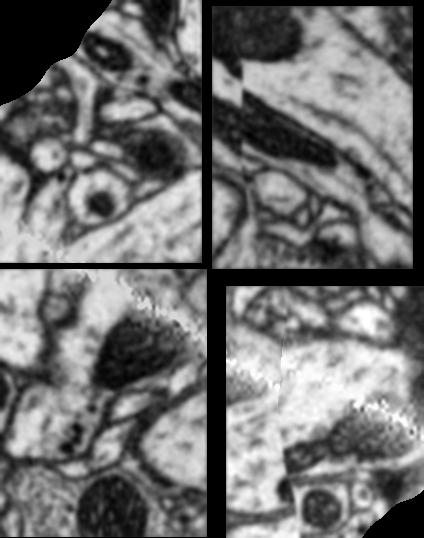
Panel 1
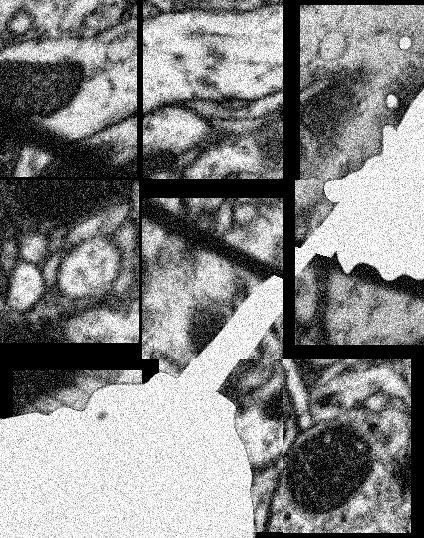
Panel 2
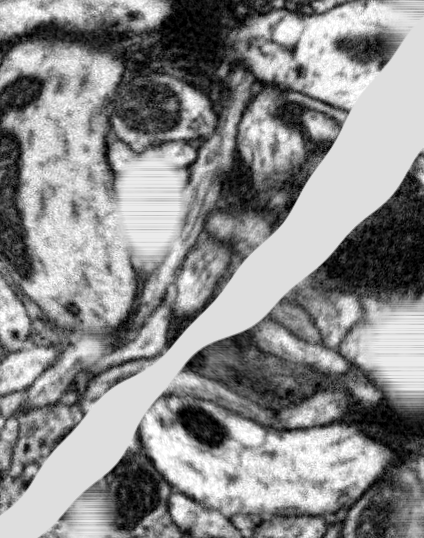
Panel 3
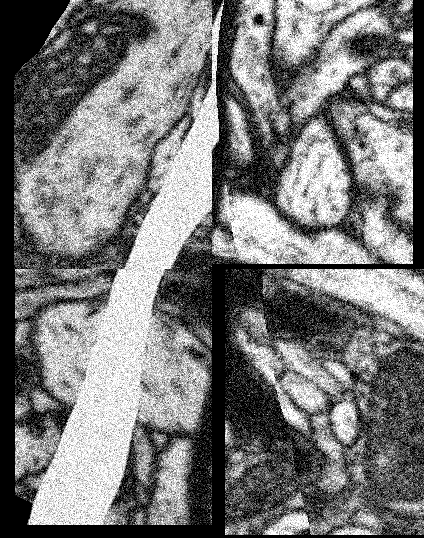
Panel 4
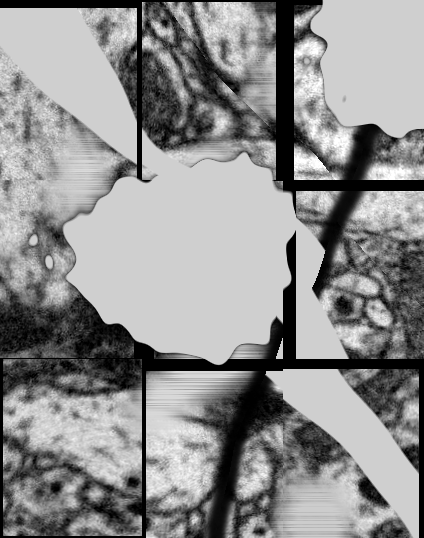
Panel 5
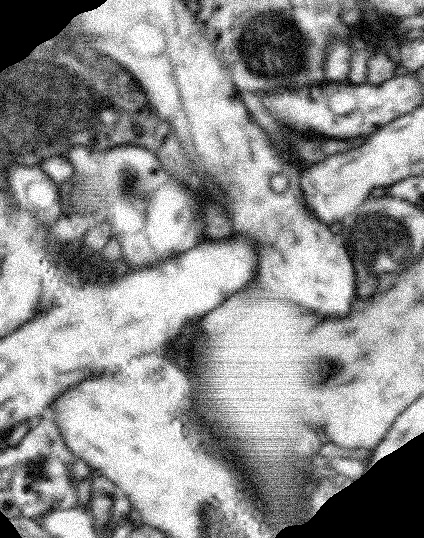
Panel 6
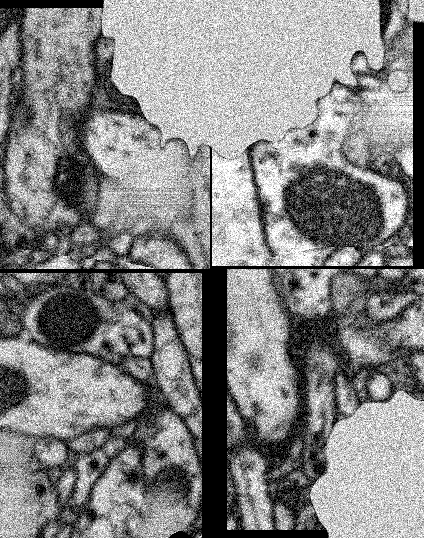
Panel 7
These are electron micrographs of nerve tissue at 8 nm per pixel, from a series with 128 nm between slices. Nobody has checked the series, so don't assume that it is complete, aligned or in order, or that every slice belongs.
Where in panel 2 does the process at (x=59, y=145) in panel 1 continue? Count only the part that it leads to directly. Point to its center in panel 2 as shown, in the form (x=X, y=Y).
(x=27, y=284)

